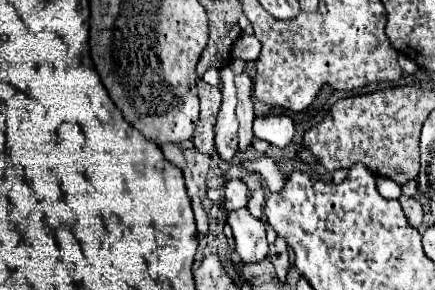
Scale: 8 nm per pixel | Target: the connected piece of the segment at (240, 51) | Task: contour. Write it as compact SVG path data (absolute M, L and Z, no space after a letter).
M242 34L234 46L232 46L232 58L242 58L244 62L256 61L260 56L260 42L256 40L256 36L246 36Z

